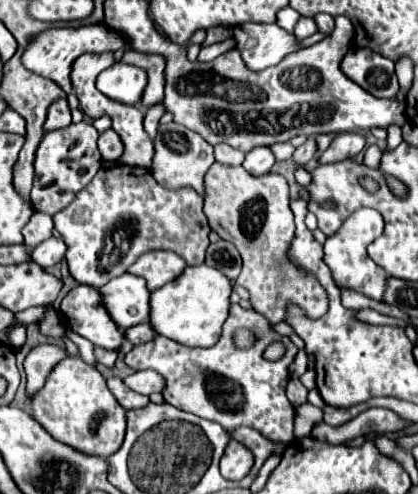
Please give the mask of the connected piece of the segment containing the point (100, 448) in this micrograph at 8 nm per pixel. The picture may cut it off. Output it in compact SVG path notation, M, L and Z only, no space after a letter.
M67 357L49 375L45 387L31 399L31 415L59 443L73 445L77 451L107 459L113 455L125 437L125 409L107 389L105 377L83 359Z

